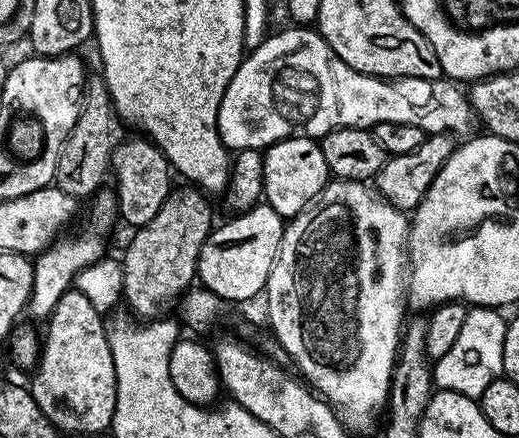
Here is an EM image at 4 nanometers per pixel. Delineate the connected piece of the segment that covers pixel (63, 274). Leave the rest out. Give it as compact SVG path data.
M103 188L89 199L88 205L90 205L90 215L86 218L86 230L72 238L59 237L57 242L47 246L33 259L34 291L30 294L28 308L42 319L54 311L54 305L58 303L60 296L64 296L66 290L71 289L78 273L91 266L93 262L101 262L107 253L106 237L109 236L114 222L119 221L118 195L113 189Z

